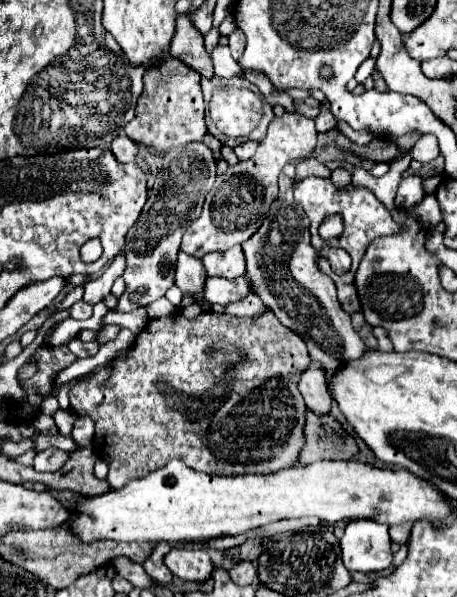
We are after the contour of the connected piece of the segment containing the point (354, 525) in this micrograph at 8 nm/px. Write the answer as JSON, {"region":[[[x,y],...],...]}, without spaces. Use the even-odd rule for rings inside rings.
{"region":[[[351,520],[341,536],[343,564],[355,572],[375,572],[389,568],[391,538],[389,526],[377,524],[375,520]]]}

